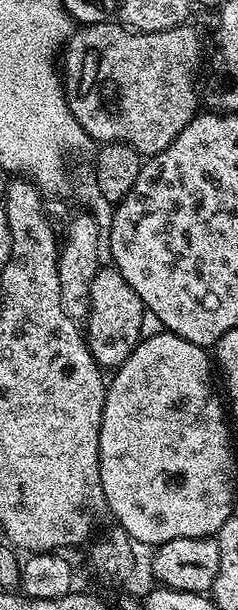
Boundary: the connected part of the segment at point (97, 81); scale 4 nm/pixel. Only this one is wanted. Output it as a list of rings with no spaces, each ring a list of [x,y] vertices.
[[[108,22],[89,24],[72,31],[61,56],[61,72],[65,77],[67,103],[71,106],[73,118],[77,118],[92,141],[99,140],[100,145],[128,144],[141,157],[150,158],[165,150],[173,138],[189,126],[191,119],[200,111],[195,75],[203,60],[203,44],[198,34],[189,27],[141,32],[119,22]]]

